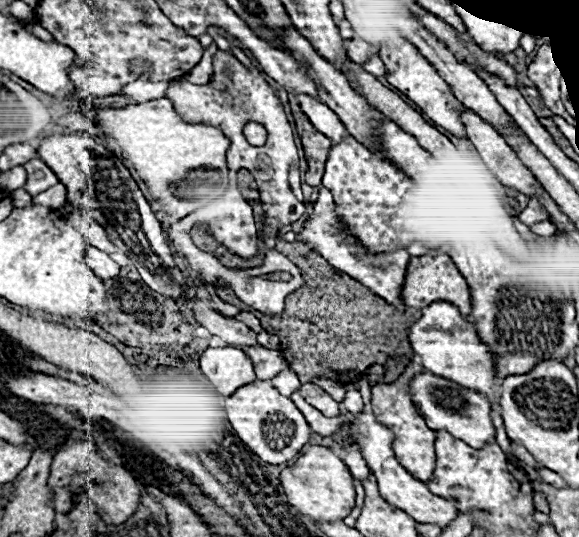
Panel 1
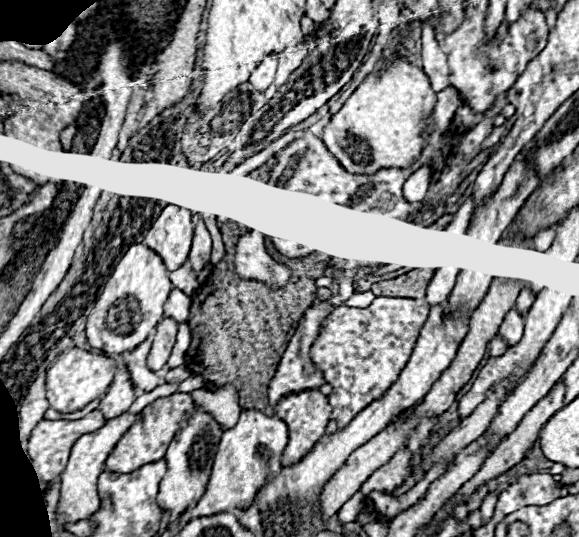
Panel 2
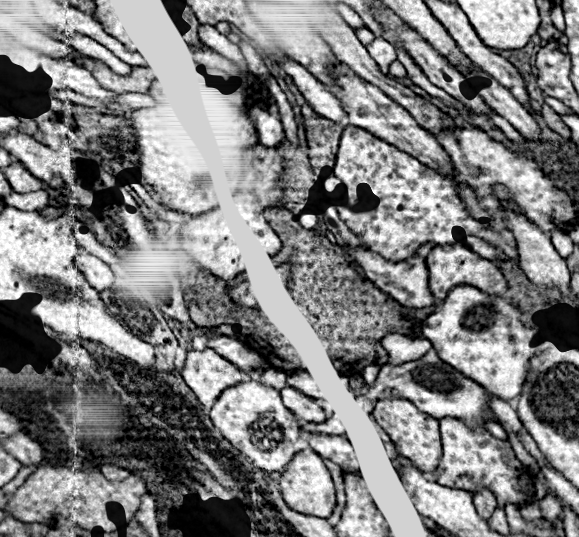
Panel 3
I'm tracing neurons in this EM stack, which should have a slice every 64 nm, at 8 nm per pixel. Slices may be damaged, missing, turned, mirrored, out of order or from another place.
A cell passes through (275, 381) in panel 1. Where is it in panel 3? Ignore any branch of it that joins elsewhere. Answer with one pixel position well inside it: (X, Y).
(275, 379)

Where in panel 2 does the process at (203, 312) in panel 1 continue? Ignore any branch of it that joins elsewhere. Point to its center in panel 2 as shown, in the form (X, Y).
(202, 242)

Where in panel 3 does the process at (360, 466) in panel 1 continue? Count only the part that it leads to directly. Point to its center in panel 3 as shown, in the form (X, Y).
(338, 450)

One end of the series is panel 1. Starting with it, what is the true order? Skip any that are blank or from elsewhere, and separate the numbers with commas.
1, 2, 3

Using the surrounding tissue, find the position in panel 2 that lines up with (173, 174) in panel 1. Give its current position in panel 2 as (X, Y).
(356, 118)

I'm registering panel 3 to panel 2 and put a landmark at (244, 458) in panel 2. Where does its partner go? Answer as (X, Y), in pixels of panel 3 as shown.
(473, 341)

